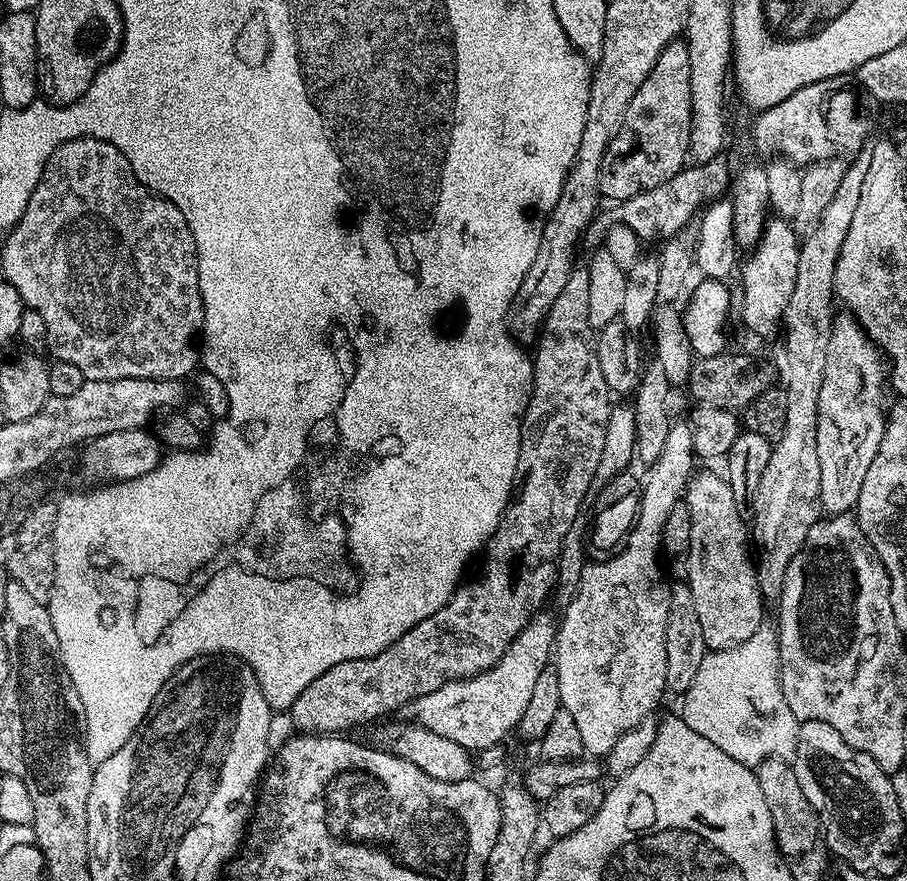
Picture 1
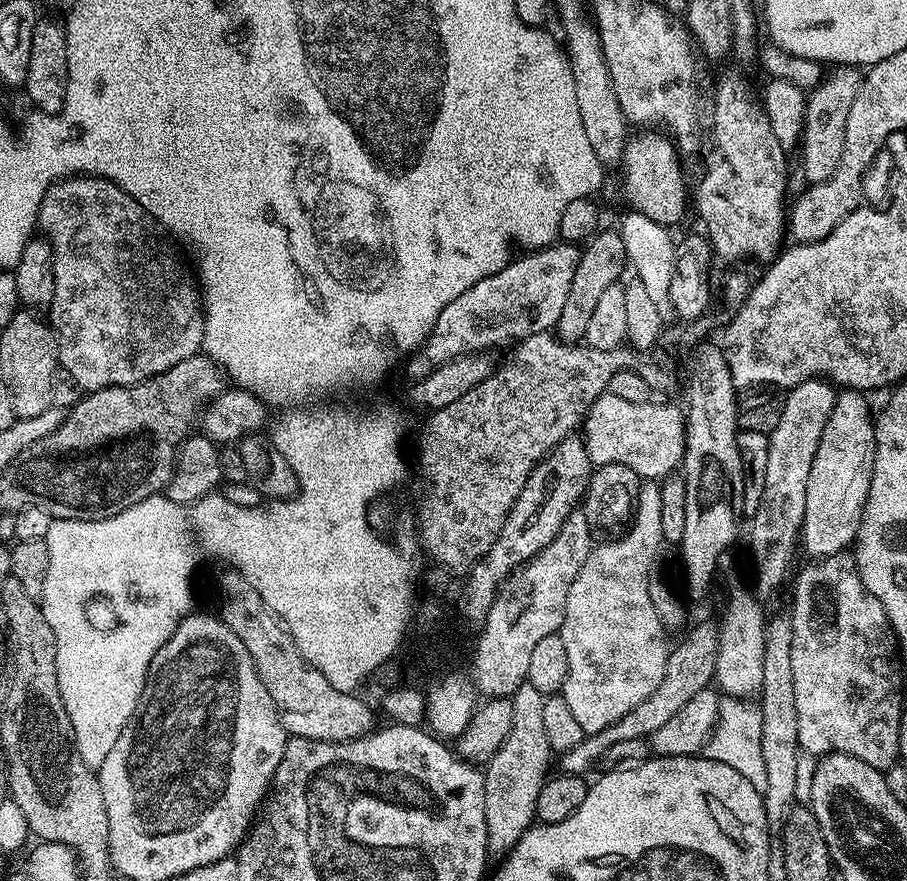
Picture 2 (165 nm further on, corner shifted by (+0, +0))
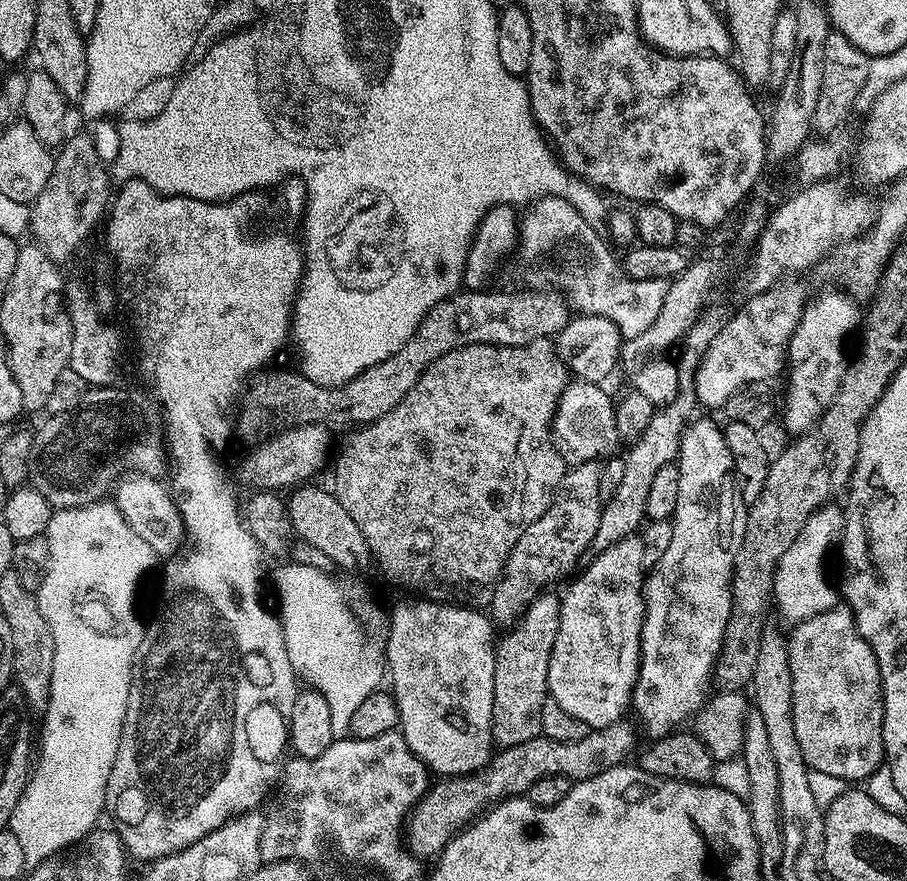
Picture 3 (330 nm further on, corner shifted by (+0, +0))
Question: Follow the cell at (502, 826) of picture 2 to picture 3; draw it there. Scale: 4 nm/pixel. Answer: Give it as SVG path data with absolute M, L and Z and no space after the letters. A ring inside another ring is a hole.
M552 590L541 591L528 604L519 620L507 629L505 636L497 639L494 658L494 710L492 711L492 739L500 748L518 746L530 742L530 738L540 735L542 726L542 702L550 699L548 695L548 675L550 674L550 654L554 650L554 638L558 638L561 597Z

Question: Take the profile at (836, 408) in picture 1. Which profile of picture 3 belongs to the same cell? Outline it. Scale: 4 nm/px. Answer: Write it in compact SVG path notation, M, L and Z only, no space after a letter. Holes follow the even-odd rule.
M829 502L823 508L818 508L798 530L798 538L790 542L786 554L776 567L776 577L772 583L771 599L774 608L780 611L784 620L789 620L789 625L801 624L806 618L814 618L814 614L822 614L826 610L837 607L838 592L828 581L828 555L833 555L838 541L844 531L844 510L839 503Z

